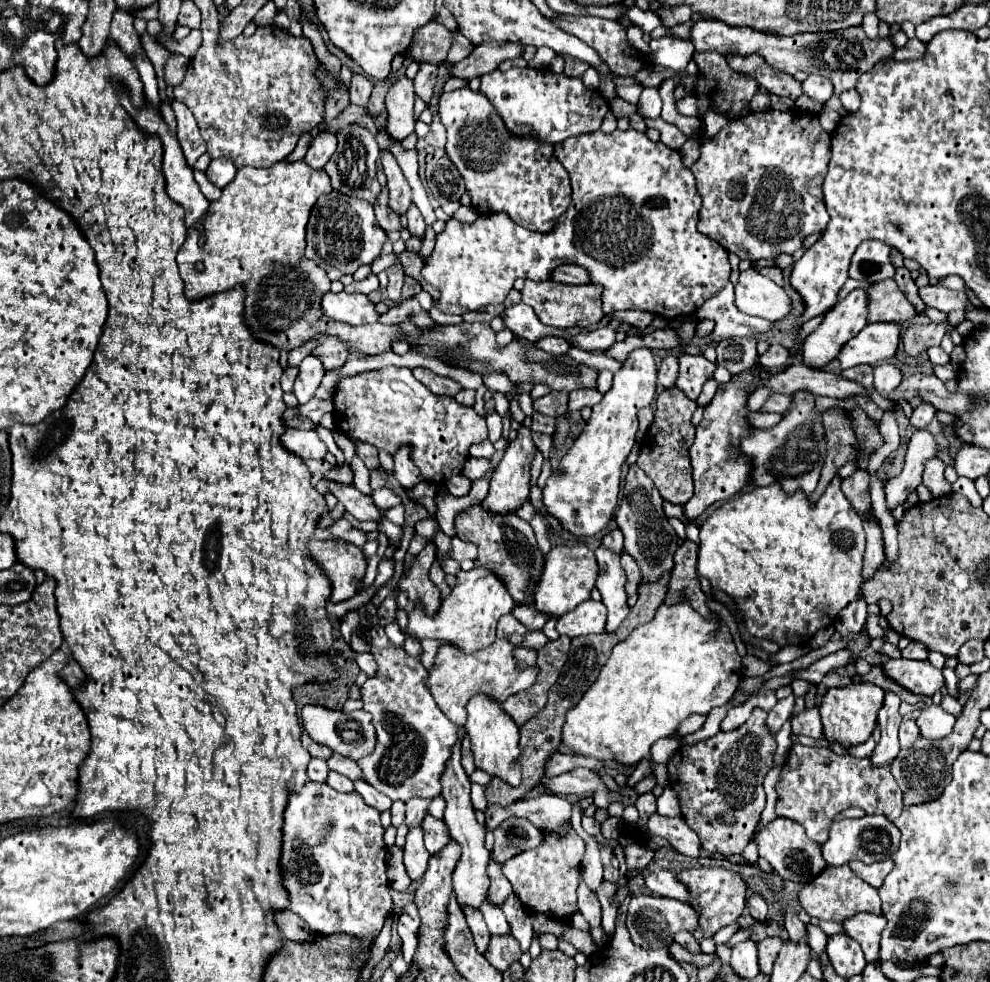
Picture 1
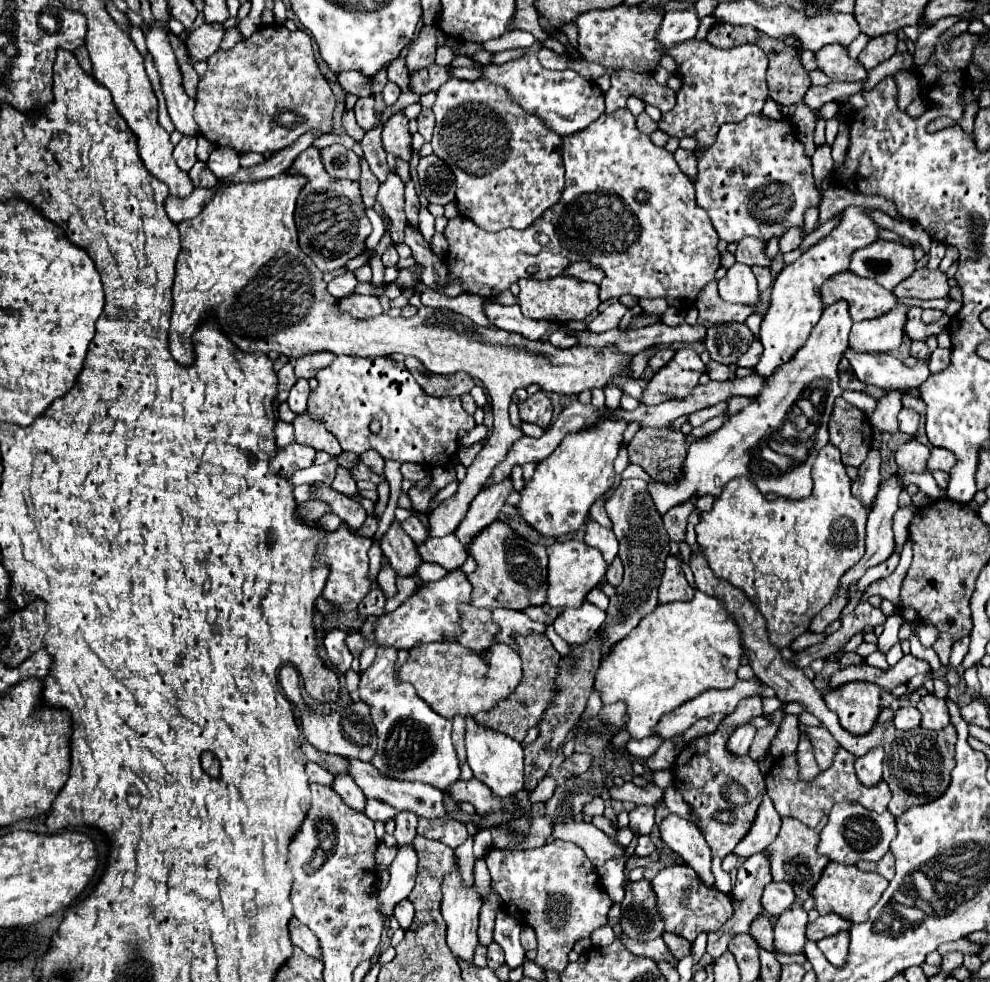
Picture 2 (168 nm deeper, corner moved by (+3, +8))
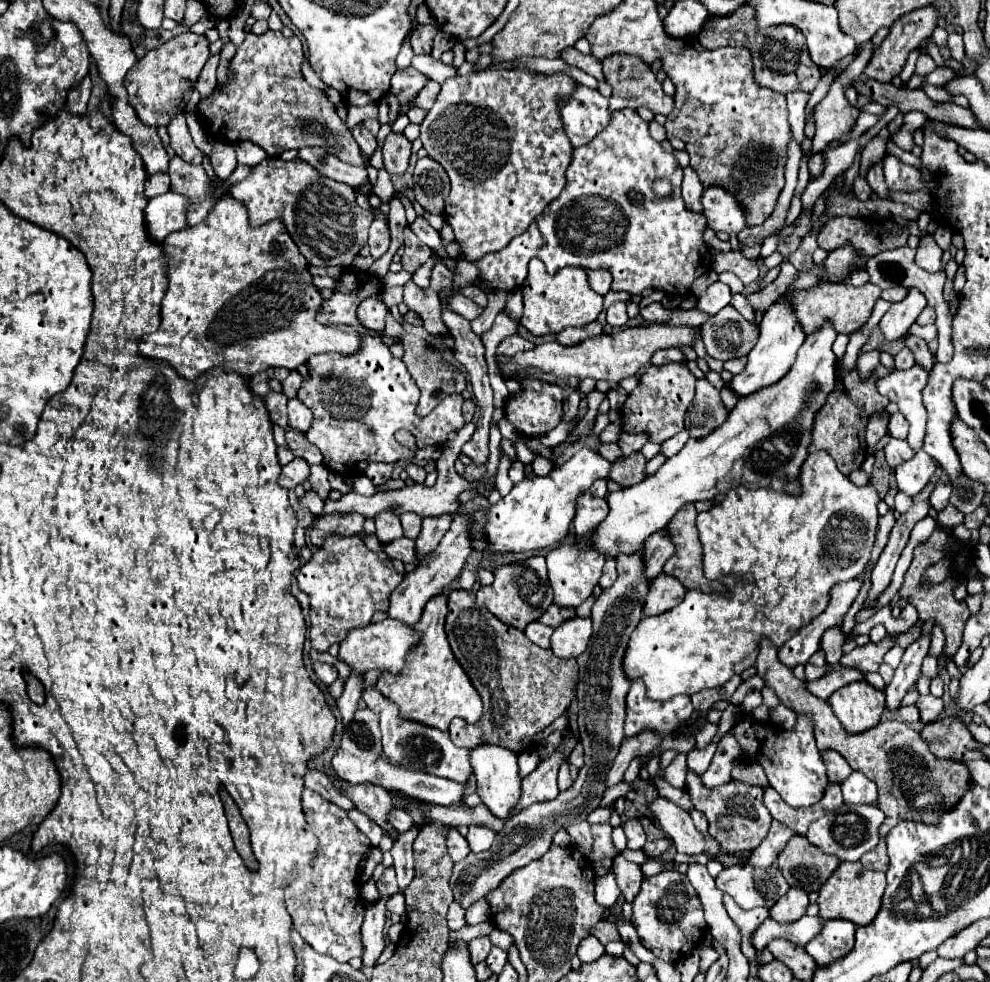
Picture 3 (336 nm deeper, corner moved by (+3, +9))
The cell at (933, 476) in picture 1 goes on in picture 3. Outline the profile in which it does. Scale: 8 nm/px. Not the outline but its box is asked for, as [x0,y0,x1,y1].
[884,438,916,468]

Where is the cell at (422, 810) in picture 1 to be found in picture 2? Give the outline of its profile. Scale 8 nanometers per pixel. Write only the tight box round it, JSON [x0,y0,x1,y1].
[394,811,418,847]

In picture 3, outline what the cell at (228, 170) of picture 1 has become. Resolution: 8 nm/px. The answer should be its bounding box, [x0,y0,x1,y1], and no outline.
[210,142,238,178]

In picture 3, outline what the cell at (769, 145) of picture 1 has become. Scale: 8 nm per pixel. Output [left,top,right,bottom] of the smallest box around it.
[702,186,748,234]

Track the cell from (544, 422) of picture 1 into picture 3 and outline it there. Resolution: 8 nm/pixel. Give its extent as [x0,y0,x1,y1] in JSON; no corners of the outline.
[506,376,564,436]

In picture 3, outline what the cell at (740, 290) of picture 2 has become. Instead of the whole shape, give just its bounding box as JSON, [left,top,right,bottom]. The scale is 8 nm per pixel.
[698,282,732,314]

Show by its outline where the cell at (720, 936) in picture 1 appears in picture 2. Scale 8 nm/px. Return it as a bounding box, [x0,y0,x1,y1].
[692,933,706,965]

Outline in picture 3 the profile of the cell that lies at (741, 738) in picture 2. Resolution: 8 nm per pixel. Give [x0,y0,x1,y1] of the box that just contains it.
[702,732,740,788]

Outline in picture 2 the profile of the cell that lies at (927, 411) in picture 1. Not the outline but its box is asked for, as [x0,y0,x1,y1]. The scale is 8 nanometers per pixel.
[898,409,920,435]

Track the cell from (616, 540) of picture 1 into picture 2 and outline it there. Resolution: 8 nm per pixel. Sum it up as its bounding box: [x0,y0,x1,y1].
[590,497,612,529]

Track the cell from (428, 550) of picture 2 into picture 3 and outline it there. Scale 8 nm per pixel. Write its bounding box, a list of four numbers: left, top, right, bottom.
[384,538,420,564]

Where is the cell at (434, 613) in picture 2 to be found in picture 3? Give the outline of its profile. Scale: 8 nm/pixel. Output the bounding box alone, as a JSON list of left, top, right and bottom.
[340,618,422,674]

